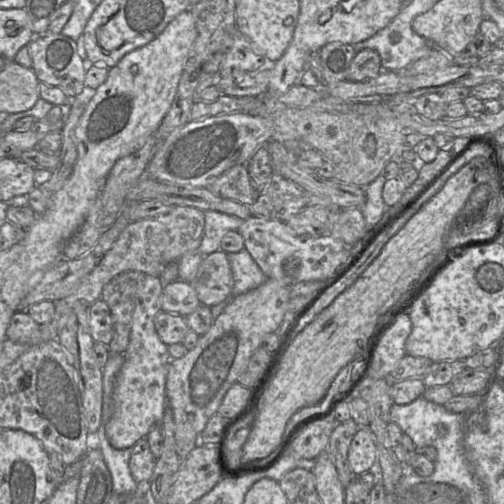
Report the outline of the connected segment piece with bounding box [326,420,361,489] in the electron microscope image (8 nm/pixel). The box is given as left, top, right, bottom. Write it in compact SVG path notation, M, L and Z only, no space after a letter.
M353 420L336 424L326 448L345 489L356 477L348 461L348 450L351 441L360 428Z

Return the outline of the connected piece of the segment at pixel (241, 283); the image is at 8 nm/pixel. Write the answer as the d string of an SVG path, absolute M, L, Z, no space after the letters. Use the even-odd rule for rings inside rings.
M246 249L235 253L227 253L227 256L234 285L228 299L210 307L213 319L218 317L233 298L257 288L267 280L267 276Z

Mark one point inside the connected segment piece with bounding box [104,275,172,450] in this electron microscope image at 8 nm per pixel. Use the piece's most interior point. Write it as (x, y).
(139, 393)

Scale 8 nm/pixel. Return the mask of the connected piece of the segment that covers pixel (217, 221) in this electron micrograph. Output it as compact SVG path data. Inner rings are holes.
M215 210L204 211L204 234L198 251L206 256L221 249L224 235L233 230L238 231L244 220Z

